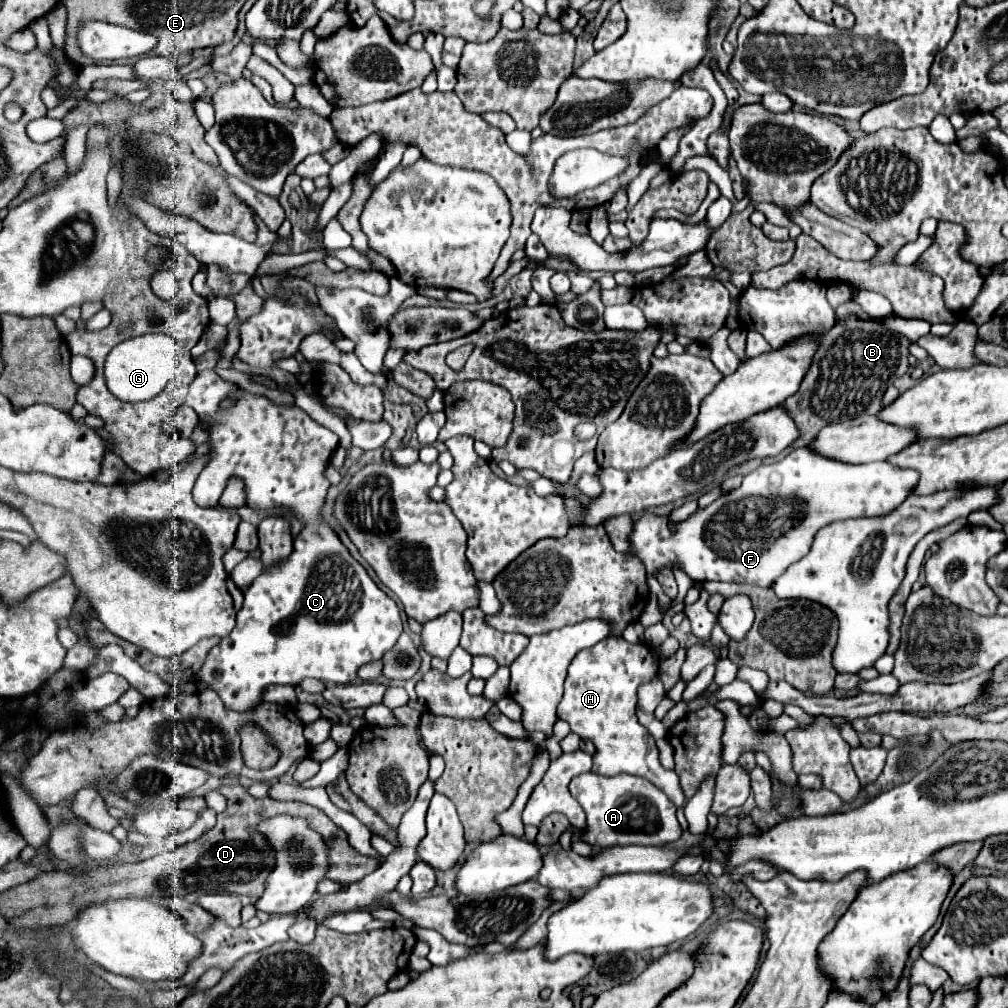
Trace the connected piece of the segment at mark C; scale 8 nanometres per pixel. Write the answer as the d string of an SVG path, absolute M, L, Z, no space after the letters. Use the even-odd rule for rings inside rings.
M214 371L198 373L188 389L186 405L198 413L210 435L210 461L198 475L192 491L194 501L200 507L216 507L228 481L232 477L240 477L244 481L246 507L254 511L286 507L304 523L304 529L294 539L292 555L274 567L268 577L258 577L250 585L244 593L244 605L236 615L236 627L230 637L212 647L206 663L192 681L208 683L220 699L236 711L256 707L260 703L262 689L270 683L298 685L306 677L338 685L354 683L362 665L380 661L382 655L396 645L396 639L402 633L402 619L398 605L370 579L366 569L344 547L336 531L322 521L322 507L330 487L324 471L338 447L336 433L316 423L298 405L276 405L266 395L250 393L232 381L224 381ZM226 399L230 399L230 405L220 407Z

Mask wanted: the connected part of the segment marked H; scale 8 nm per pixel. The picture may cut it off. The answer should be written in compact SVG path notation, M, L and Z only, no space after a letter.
M608 637L600 643L596 643L590 649L580 651L574 661L568 667L568 677L566 677L566 685L564 685L564 697L558 705L558 717L564 719L570 725L570 731L580 735L586 741L592 741L596 747L594 753L594 765L592 765L592 773L596 775L618 775L618 773L630 773L630 775L638 775L648 779L650 783L654 783L656 787L660 787L674 803L676 807L684 805L684 795L678 783L678 775L674 771L666 771L660 767L659 751L656 746L654 737L648 733L648 729L644 725L638 723L636 719L636 689L640 683L652 679L656 675L656 665L652 659L652 651L648 645L644 643L628 643L622 637Z

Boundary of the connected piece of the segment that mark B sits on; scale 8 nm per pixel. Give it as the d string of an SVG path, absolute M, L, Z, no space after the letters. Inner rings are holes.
M838 319L820 339L814 359L800 383L800 389L780 407L794 419L800 437L816 437L816 433L832 423L852 419L856 415L876 415L882 405L870 403L870 389L878 395L902 375L902 363L908 365L908 339L886 331L880 323L860 319Z

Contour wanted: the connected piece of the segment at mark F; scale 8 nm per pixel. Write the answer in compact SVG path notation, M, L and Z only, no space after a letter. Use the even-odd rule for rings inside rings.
M794 449L782 461L772 465L760 465L748 473L740 487L730 489L724 497L708 505L706 509L694 511L688 519L680 521L670 529L670 517L642 513L632 525L630 553L638 557L650 575L658 575L662 569L680 567L692 581L730 581L750 583L758 587L770 587L788 565L802 559L812 545L816 531L834 521L846 521L854 517L880 517L896 509L908 491L918 481L918 473L912 469L898 469L886 461L868 465L844 465L838 461L824 459L810 449ZM770 497L776 497L776 513Z

